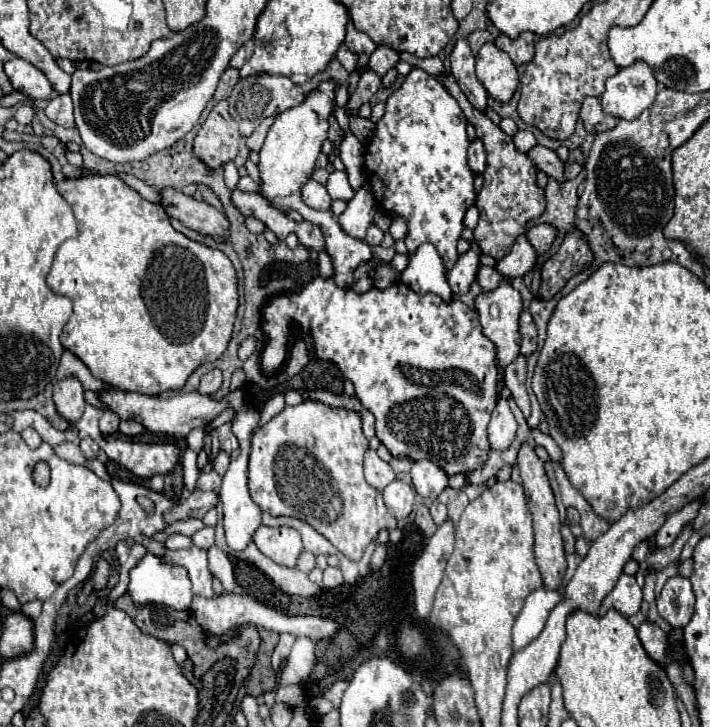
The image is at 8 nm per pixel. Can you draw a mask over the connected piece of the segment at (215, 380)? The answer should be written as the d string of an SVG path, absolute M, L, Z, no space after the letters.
M212 370L212 372L206 372L200 380L200 386L198 386L198 392L200 394L214 394L222 384L222 372L220 370Z

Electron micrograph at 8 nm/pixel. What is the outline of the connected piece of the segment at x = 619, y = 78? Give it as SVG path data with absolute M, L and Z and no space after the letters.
M638 60L606 80L606 92L600 98L602 110L614 118L634 120L654 102L656 92L658 82L652 70Z

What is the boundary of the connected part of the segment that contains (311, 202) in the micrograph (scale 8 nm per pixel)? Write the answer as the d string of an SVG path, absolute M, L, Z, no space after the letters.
M312 178L302 188L302 198L310 208L316 208L316 210L330 210L330 206L332 206L332 198L326 192L326 186Z

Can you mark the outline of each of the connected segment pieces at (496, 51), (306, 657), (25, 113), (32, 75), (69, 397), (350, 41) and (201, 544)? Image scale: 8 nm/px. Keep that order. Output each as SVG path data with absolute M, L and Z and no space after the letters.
M484 44L476 54L476 76L486 92L500 102L508 102L518 88L516 66L510 56L494 44Z
M298 638L286 664L288 672L282 672L280 686L302 684L304 680L308 680L312 666L314 666L314 642L310 638Z
M24 104L24 106L16 108L14 118L16 118L20 124L30 124L30 122L32 122L32 118L34 118L34 108L32 108L30 104Z
M14 58L14 60L6 62L4 70L6 70L12 86L18 92L22 92L34 100L50 98L54 92L52 82L42 74L42 70L38 70L34 64L30 64L22 58Z
M70 376L64 380L54 382L54 402L58 412L68 420L80 420L82 412L84 412L84 388L78 382L78 378Z
M348 22L348 30L346 30L346 48L360 54L360 52L366 52L366 54L372 54L376 50L376 44L372 42L372 38L364 32L358 32L352 22Z
M204 526L202 530L198 530L198 532L192 536L192 540L194 540L194 546L208 550L208 548L214 544L214 528Z

